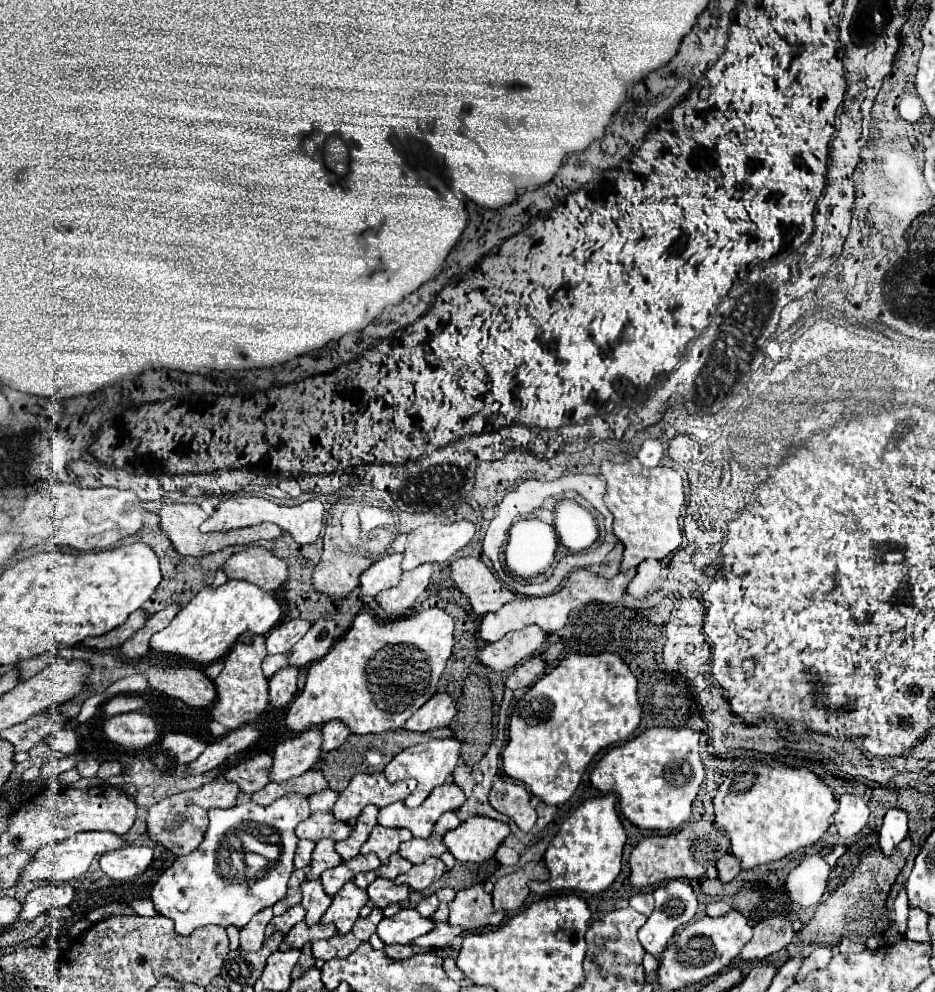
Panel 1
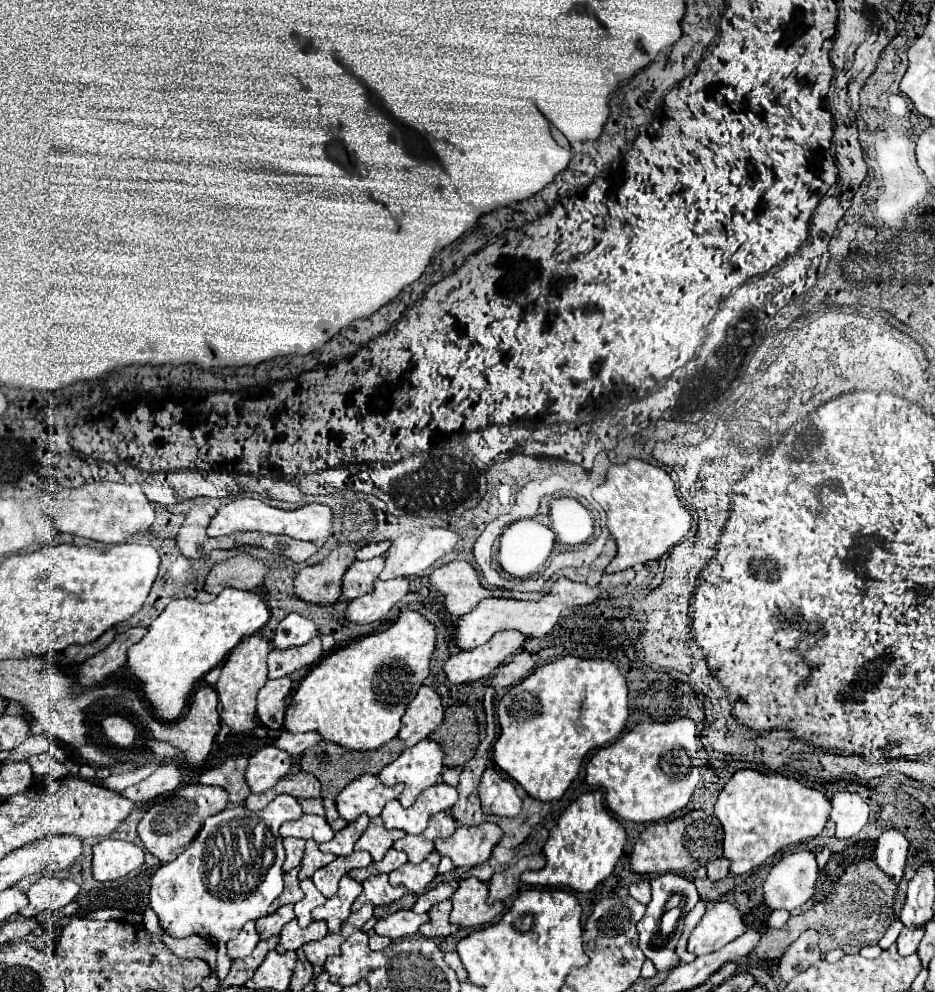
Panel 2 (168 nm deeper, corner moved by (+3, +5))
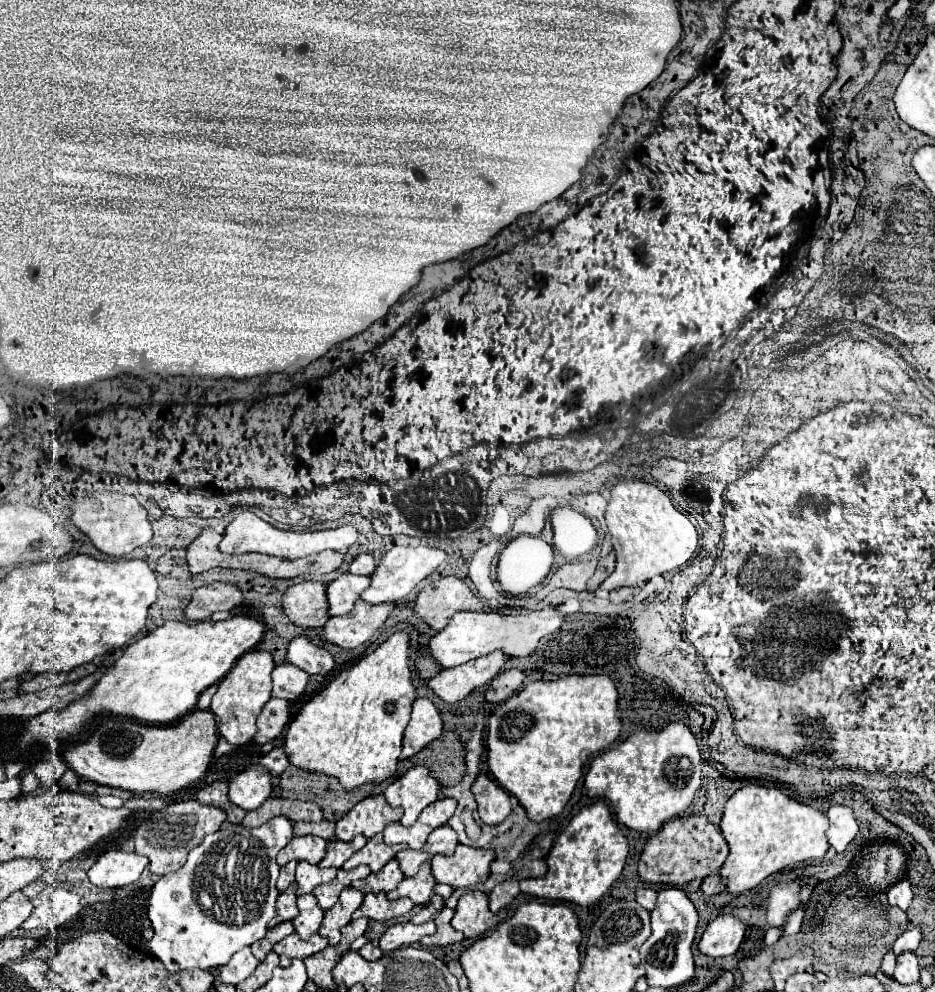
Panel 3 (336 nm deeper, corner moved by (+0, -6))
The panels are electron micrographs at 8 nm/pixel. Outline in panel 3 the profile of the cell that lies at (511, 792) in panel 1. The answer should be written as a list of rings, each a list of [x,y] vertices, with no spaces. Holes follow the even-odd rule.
[[[480,774],[476,778],[476,782],[472,784],[472,792],[474,792],[474,798],[478,802],[480,820],[484,824],[496,826],[512,814],[510,794],[500,784],[490,780],[486,774]]]

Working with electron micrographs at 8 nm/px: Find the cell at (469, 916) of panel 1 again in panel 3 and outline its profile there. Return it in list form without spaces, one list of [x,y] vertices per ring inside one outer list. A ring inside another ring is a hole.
[[[472,890],[460,896],[456,914],[452,918],[452,926],[460,930],[466,938],[478,938],[498,926],[504,920],[504,910],[492,914],[488,908],[488,896],[484,892]]]

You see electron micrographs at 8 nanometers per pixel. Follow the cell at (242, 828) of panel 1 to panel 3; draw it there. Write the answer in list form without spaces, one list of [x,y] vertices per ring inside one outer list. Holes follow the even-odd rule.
[[[274,816],[258,828],[246,828],[242,824],[226,822],[218,832],[206,834],[200,846],[196,846],[182,868],[162,876],[150,894],[148,918],[154,928],[154,938],[146,942],[150,954],[158,956],[166,970],[180,972],[188,968],[208,970],[224,966],[234,952],[254,944],[268,932],[268,922],[276,916],[276,880],[280,866],[276,854],[292,840],[292,822],[286,816]]]

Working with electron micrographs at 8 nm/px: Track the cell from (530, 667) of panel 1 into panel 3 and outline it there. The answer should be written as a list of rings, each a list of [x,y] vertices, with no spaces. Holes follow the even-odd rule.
[[[514,668],[514,670],[500,672],[500,674],[492,680],[492,684],[488,686],[488,690],[486,690],[486,700],[488,700],[490,704],[500,704],[500,702],[508,700],[512,694],[516,694],[516,692],[522,688],[524,678],[526,678],[526,674],[524,674],[522,670],[516,670],[516,668]]]

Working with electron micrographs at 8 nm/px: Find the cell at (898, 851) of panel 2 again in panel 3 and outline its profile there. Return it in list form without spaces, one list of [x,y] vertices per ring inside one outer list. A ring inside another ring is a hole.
[[[904,874],[898,882],[894,882],[886,890],[886,894],[888,894],[888,902],[892,906],[898,906],[898,908],[902,908],[906,912],[908,906],[910,906],[910,900],[912,900],[912,884],[910,884],[910,878]]]

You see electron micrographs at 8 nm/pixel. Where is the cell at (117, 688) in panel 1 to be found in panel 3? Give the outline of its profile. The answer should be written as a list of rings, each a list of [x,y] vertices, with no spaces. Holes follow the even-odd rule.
[[[234,614],[220,622],[170,620],[142,640],[132,642],[122,658],[108,668],[98,682],[98,688],[94,688],[86,700],[78,700],[78,704],[72,704],[66,712],[44,712],[32,718],[19,738],[18,746],[27,748],[41,743],[45,748],[56,748],[56,742],[80,734],[84,724],[100,712],[138,718],[158,726],[176,724],[196,708],[200,694],[208,686],[220,682],[242,654],[256,648],[264,632],[264,624],[246,614]]]

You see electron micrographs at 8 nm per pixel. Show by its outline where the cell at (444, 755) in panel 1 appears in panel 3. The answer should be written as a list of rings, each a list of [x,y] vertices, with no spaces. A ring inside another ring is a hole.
[[[414,766],[392,784],[388,784],[388,788],[384,790],[384,798],[390,806],[402,806],[404,816],[400,818],[400,822],[404,826],[412,826],[418,814],[428,804],[438,800],[438,792],[440,784],[430,776],[430,770],[426,766]]]

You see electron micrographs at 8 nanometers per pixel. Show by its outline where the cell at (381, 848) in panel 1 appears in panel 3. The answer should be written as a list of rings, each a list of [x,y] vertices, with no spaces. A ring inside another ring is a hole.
[[[376,834],[376,836],[372,836],[368,840],[368,844],[362,850],[358,850],[352,858],[348,858],[342,868],[350,870],[350,868],[356,868],[360,864],[368,864],[372,868],[372,872],[378,872],[378,870],[384,868],[386,862],[390,862],[396,856],[396,852],[400,852],[404,848],[406,848],[404,844],[400,844],[400,846],[386,846],[384,840],[382,840],[382,834]]]

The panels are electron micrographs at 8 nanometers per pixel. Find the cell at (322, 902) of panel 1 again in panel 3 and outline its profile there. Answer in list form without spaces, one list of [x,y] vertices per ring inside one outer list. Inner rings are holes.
[[[314,894],[298,896],[298,908],[300,908],[300,914],[292,920],[292,924],[300,938],[310,938],[320,928],[324,910],[318,906],[318,900]]]

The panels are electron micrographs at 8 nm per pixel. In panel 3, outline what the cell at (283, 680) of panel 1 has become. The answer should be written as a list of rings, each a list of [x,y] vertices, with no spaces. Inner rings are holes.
[[[270,698],[258,716],[258,732],[254,736],[254,742],[258,744],[274,742],[276,738],[282,736],[288,722],[290,722],[288,702],[282,698]]]

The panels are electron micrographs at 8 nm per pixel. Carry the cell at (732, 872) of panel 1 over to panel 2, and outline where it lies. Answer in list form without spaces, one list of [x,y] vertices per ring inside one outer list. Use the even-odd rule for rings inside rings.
[[[725,857],[707,863],[707,879],[709,881],[719,881],[729,875],[729,861]]]

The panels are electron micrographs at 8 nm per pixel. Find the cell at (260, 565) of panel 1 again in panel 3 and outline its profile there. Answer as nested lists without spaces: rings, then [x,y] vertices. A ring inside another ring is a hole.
[[[212,582],[194,592],[192,602],[186,606],[188,620],[208,620],[216,610],[234,610],[242,604],[242,588],[234,582]]]

